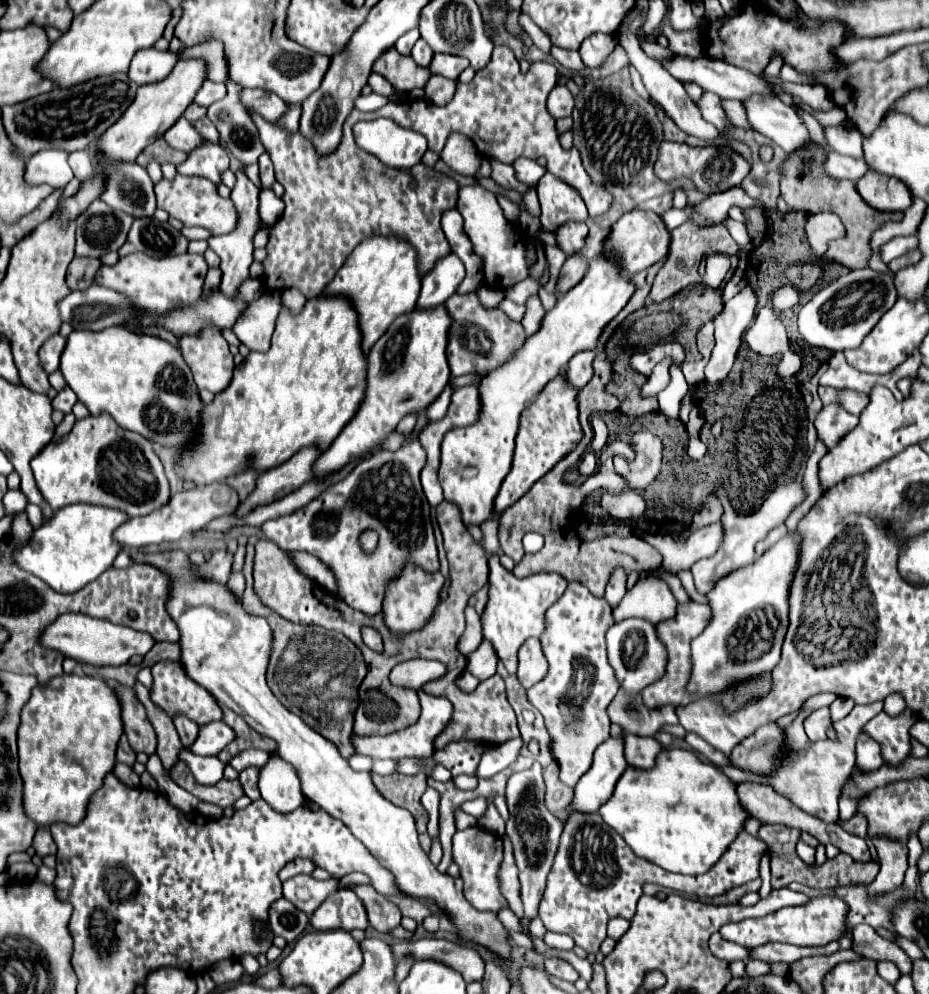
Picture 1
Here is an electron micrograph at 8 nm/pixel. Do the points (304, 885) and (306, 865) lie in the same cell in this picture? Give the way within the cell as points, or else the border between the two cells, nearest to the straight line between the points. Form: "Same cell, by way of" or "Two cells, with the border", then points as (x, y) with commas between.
Two cells, with the border (282, 882), (289, 880), (290, 878), (293, 878), (297, 875), (311, 875)

